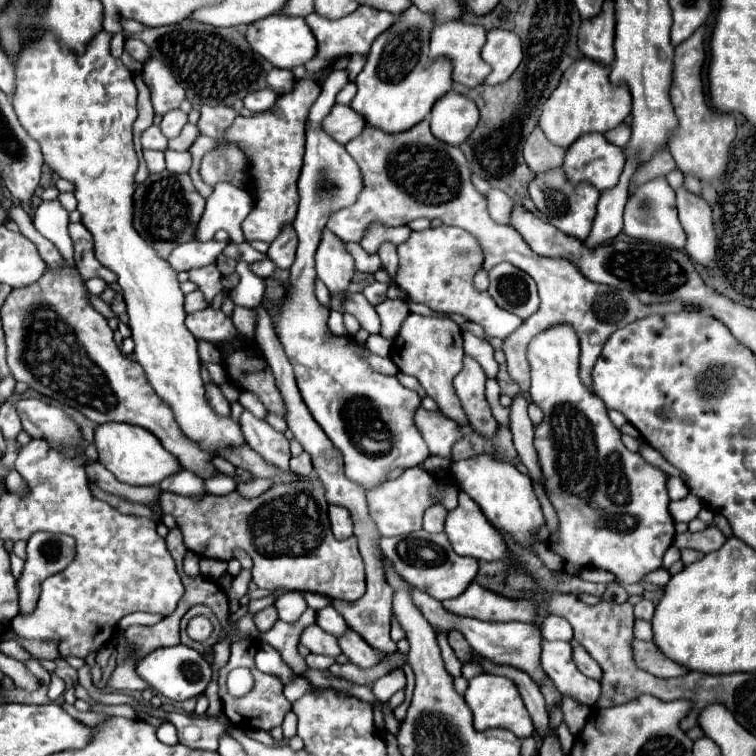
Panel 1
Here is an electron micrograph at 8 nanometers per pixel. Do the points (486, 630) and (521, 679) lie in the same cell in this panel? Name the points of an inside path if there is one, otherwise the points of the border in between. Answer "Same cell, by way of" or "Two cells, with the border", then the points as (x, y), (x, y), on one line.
Two cells, with the border (480, 658), (491, 661), (495, 665), (508, 665), (515, 667), (515, 669), (520, 669), (527, 673), (527, 675), (530, 675), (531, 679), (539, 686)

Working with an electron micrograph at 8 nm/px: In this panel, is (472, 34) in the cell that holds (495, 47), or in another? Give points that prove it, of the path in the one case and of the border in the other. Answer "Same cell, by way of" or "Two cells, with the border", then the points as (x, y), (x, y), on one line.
Two cells, with the border (489, 74), (492, 71), (491, 66), (488, 66), (488, 63), (484, 62), (484, 59), (481, 57), (481, 51), (486, 43), (488, 32)

